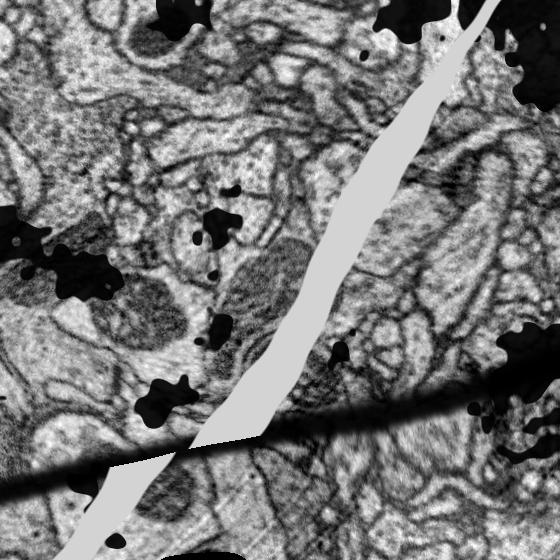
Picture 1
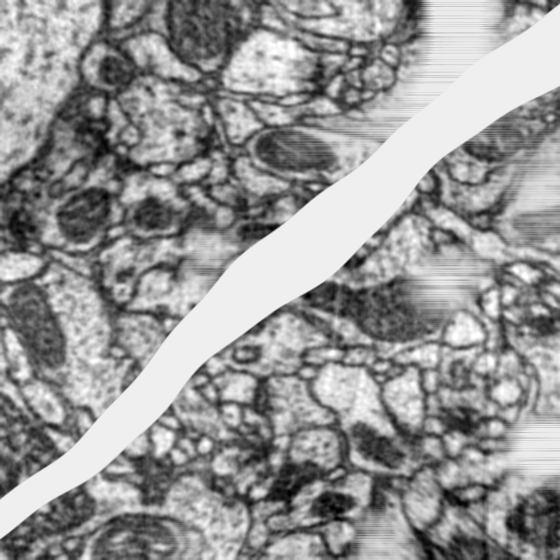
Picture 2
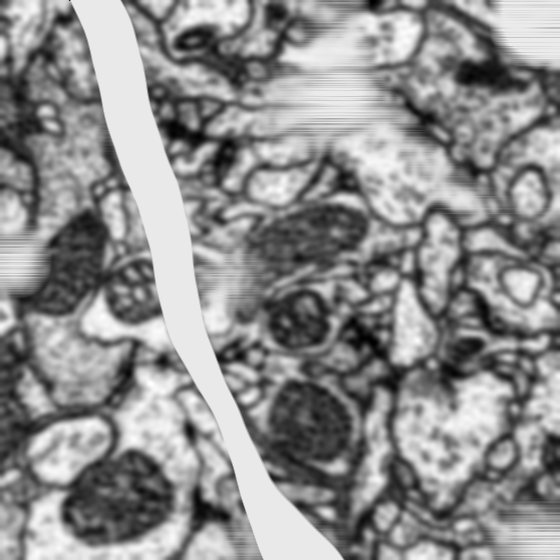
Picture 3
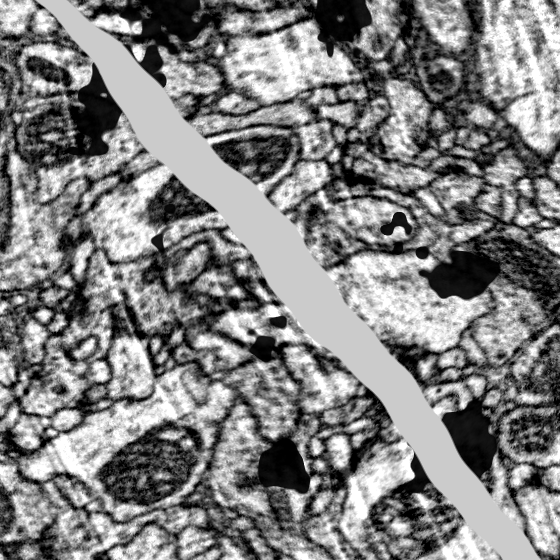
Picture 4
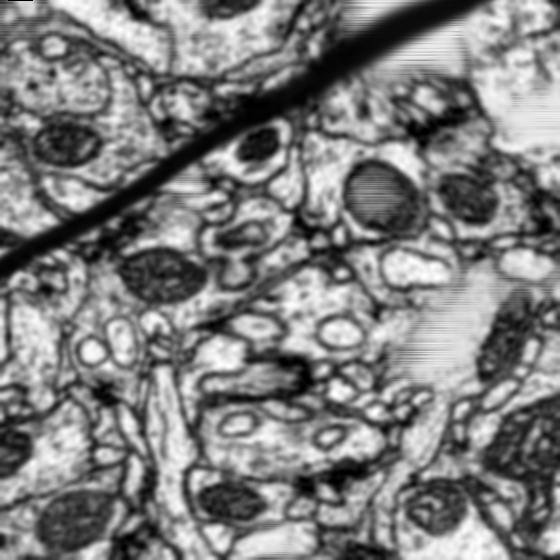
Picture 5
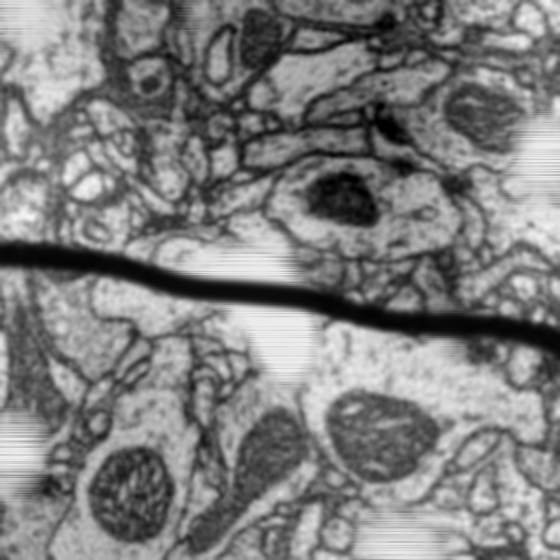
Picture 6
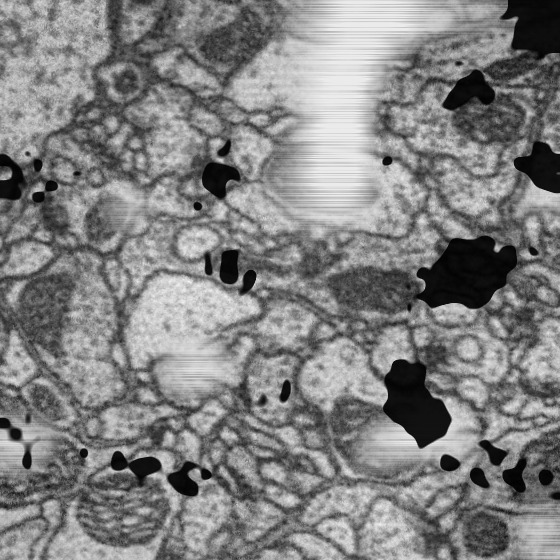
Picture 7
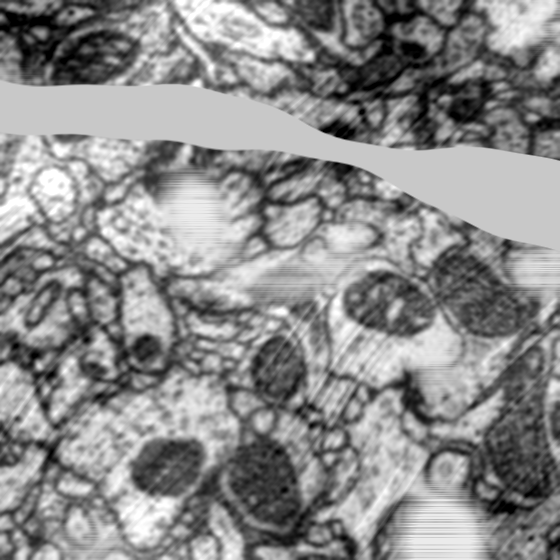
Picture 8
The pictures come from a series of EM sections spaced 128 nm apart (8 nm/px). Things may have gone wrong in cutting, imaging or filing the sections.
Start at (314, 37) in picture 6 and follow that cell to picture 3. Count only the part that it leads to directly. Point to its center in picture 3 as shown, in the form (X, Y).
(299, 32)

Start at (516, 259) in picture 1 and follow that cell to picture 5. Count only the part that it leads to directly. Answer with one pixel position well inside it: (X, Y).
(251, 154)

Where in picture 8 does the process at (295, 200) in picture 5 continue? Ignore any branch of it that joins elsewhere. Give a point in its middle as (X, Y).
(291, 225)

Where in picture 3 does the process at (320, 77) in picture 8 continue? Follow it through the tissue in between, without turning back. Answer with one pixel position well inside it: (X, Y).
(255, 70)

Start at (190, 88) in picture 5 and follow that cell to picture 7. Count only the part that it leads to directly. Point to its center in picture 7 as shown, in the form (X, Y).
(491, 55)

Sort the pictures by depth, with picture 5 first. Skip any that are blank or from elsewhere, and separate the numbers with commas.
5, 2, 7, 4, 6, 8, 3, 1

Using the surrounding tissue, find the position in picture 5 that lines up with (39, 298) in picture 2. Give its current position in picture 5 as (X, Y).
(511, 293)

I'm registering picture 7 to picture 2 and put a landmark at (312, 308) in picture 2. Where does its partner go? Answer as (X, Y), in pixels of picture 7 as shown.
(283, 289)

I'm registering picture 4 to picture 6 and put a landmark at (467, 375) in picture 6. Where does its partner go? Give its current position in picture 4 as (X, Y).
(78, 438)

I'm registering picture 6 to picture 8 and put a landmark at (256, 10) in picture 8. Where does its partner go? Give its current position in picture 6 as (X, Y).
(316, 45)

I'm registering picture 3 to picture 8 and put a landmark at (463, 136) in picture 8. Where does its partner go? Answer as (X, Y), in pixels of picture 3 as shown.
(93, 167)

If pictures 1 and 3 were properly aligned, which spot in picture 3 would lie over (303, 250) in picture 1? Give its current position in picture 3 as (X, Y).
(354, 210)

